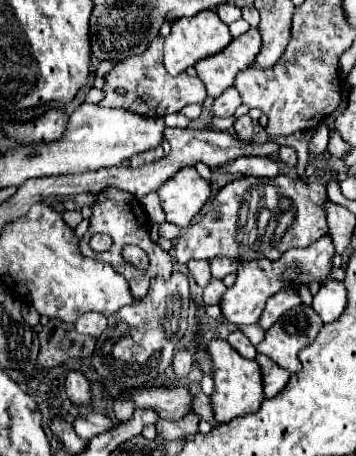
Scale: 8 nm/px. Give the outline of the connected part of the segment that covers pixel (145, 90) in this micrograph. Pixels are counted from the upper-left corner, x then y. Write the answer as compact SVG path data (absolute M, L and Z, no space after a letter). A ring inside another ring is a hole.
M156 37L147 47L143 55L133 55L131 59L125 59L117 63L109 73L107 73L107 83L103 87L105 99L99 103L103 107L123 107L133 113L145 117L165 117L169 113L179 113L185 105L191 103L203 103L207 91L201 83L199 77L189 77L189 75L169 75L163 67L163 37ZM117 87L125 87L127 95L121 97L117 95Z

